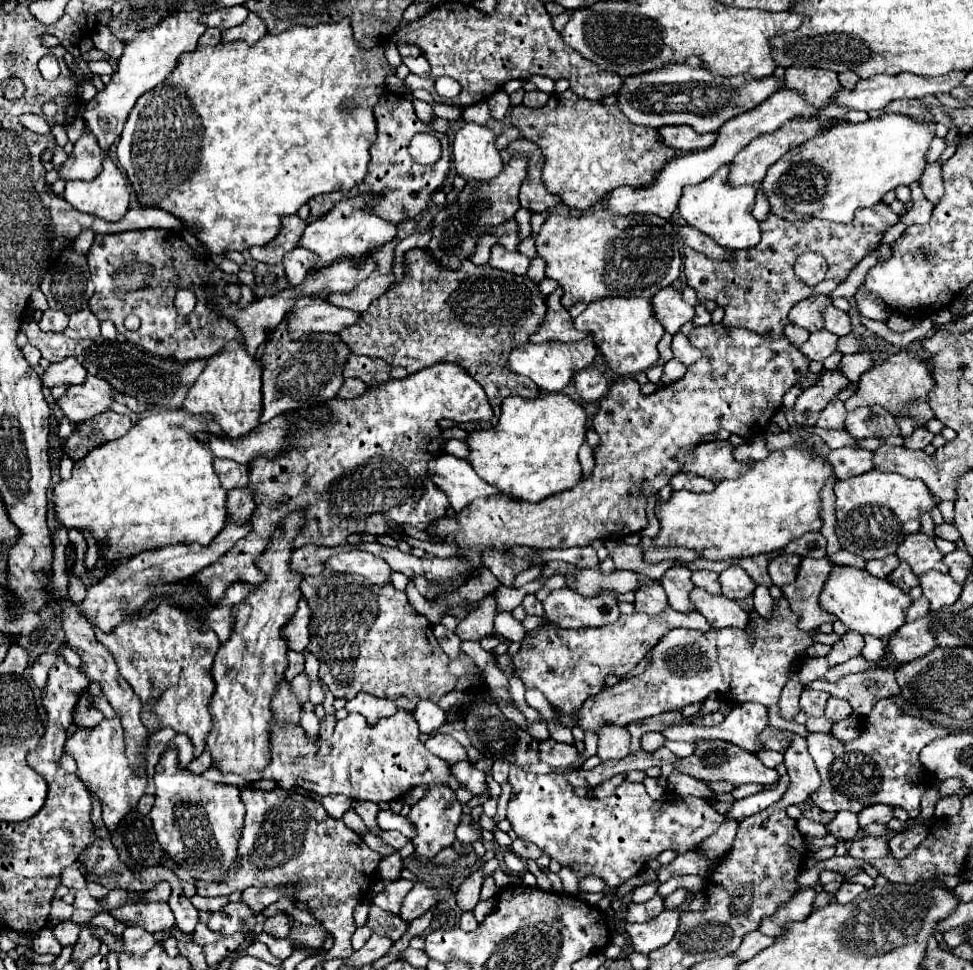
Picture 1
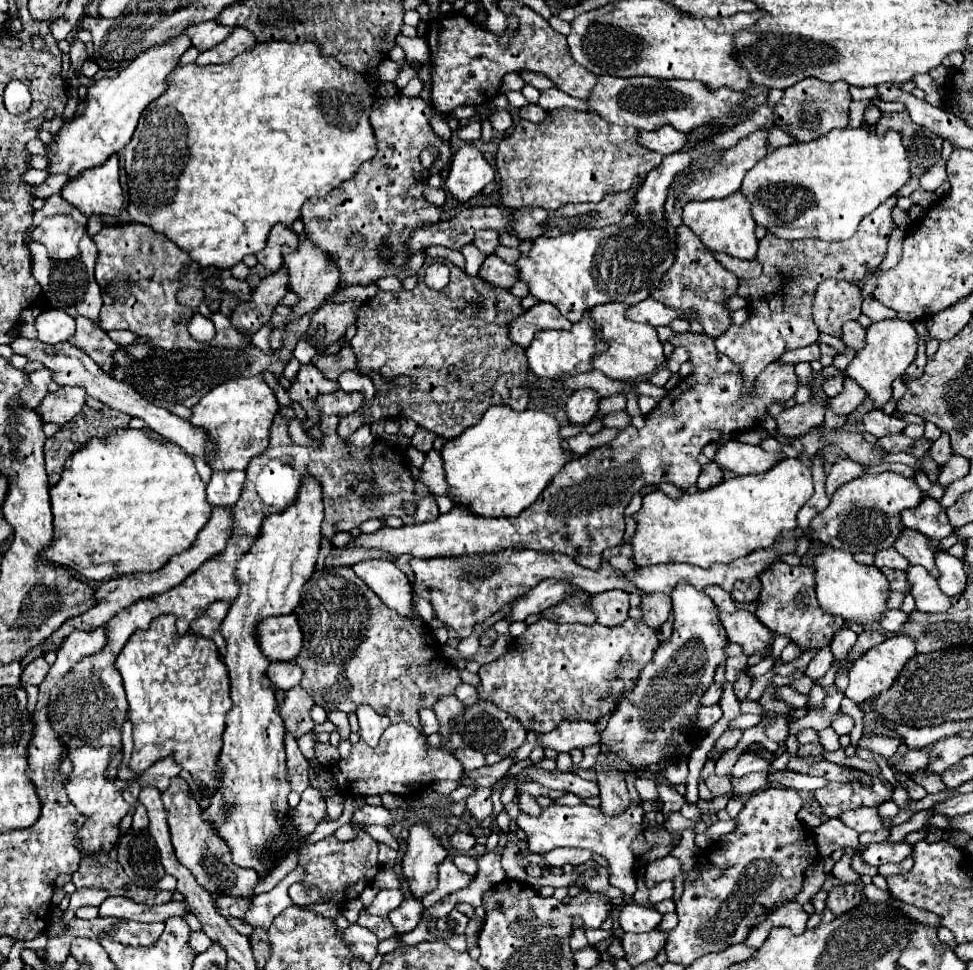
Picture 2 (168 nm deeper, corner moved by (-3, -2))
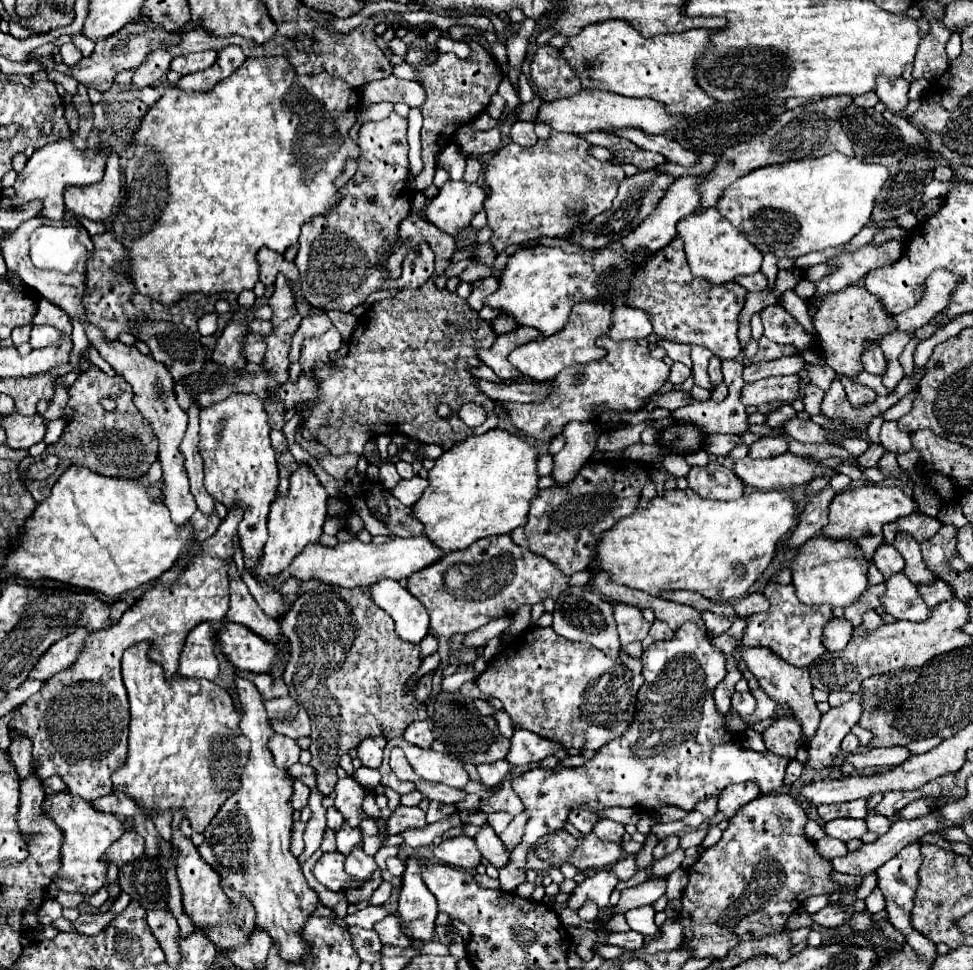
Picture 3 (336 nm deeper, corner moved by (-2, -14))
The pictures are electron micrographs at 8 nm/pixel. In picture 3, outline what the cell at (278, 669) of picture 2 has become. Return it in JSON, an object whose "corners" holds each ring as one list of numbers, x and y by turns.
{"corners":[[249,674,249,680,257,686,259,694,263,696,263,700,271,700,271,698,281,698,287,696,287,686,283,680,273,680,269,674]]}

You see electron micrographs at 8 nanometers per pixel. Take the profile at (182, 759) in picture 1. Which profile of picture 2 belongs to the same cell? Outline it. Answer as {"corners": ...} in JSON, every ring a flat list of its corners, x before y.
{"corners":[[168,756,168,760,158,760,152,768,148,768,146,772,142,772,138,782,140,782,140,786,146,786,146,784,156,786,162,792,164,788,168,788,170,780,174,776,178,776,180,770,182,768,176,764,176,760,172,760,172,756]]}

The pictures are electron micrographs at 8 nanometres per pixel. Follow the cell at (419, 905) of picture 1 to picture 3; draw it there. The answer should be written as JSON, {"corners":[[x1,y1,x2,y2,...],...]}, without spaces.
{"corners":[[397,914,385,916,385,920,379,920,379,924,375,924,375,932,379,934,379,938,385,946,399,946,399,948,411,946,411,940,399,928,399,916]]}

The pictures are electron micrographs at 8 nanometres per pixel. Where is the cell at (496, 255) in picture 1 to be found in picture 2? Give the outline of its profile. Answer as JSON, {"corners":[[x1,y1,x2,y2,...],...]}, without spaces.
{"corners":[[496,254,488,256,488,258,484,260,480,272,478,272,480,278,484,278,486,282,496,284,496,286,500,286,500,288,512,288,512,286,516,284,516,280,518,280,518,274,520,274,520,272,516,272,516,266,506,264,506,262,504,262,500,256,496,256]]}

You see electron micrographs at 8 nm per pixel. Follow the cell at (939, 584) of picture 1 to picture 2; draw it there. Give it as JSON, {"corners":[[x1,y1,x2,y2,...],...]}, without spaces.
{"corners":[[910,566,908,568,908,580,910,580,910,594,916,600,916,610,920,612,946,612,952,606,952,598,944,596,940,592,938,580,930,576,926,568]]}

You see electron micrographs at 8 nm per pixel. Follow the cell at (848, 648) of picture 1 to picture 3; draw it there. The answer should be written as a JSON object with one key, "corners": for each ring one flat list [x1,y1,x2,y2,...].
{"corners":[[833,618,823,628,823,644,827,650,843,650,851,638,851,630,853,626,845,618]]}

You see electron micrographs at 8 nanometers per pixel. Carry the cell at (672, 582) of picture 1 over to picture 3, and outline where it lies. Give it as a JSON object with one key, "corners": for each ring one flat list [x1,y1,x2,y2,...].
{"corners":[[683,624,675,638,669,642,651,644,641,656,643,660,643,678,645,684,639,688,637,694,637,710,635,718,631,722,631,728,625,736,607,742,603,748,597,750,595,758,587,760,579,768,533,768,531,772,519,776,513,780,513,790,521,798,525,812,529,814,529,822,525,826,525,834,521,844,511,852,511,864,503,870,499,870,499,882,501,890,513,892,519,884,525,882,525,856,531,846,537,844,541,836,547,832,564,829,564,823,568,821,571,808,589,810,589,812,603,812,605,808,623,806,623,808,637,808,643,812,657,812,661,806,677,806,681,810,693,810,697,802,719,796,729,784,735,782,755,782,761,790,761,794,775,792,783,786,785,768,793,758,777,756,769,750,755,752,745,748,743,744,733,744,735,734,729,734,725,726,725,716,717,712,713,690,717,682,723,680,727,674,725,670,725,656,723,652,717,652,711,646,711,640,693,624]]}

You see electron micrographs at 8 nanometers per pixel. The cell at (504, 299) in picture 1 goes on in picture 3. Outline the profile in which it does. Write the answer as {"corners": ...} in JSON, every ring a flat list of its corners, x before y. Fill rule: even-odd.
{"corners":[[431,278,415,290,397,290,395,296,369,306,351,334,345,358,329,364,315,364,315,374,311,378,319,386,319,396,301,404,299,430,309,440,315,436,315,440,327,446,335,456,339,452,363,454,365,442,379,434,405,434,417,442,439,444,443,450,473,434,485,434,499,422,495,412,497,404,475,390,473,376,467,372,467,366,481,366,477,350,491,348,495,338,497,336,493,334,489,322,479,320,477,312,471,310,455,292,439,292],[467,402,477,402,487,412,487,420,477,428,465,426,457,416,457,410],[439,404,449,404,451,416,439,418]]}

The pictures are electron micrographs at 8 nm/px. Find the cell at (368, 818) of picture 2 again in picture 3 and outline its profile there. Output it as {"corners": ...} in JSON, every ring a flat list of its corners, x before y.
{"corners":[[343,824,341,830,335,832,335,838,337,838,337,850,341,854,349,854,357,844,361,844,363,836,361,836,361,830,359,828,351,828,349,824]]}

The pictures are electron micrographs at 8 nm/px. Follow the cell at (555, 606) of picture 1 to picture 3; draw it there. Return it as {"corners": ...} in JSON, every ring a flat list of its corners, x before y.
{"corners":[[627,604,615,606,615,620,617,620,617,630,619,630,619,638,621,638,623,646,629,642,635,642,635,640,643,640,651,626,643,618,639,608,627,606]]}

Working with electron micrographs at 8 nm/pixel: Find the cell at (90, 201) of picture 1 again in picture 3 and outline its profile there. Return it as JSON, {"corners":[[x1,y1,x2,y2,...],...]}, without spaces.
{"corners":[[111,152,111,156,107,156,103,180,83,188,67,188,65,208,89,220,105,220,109,218,119,194,121,194,119,156]]}

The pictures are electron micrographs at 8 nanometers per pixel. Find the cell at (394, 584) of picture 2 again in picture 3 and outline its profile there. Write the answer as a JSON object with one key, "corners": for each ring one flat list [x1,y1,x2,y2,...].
{"corners":[[381,580,371,586,373,600,395,620,395,634,403,642,419,644,429,630,429,616,423,604,395,580]]}

